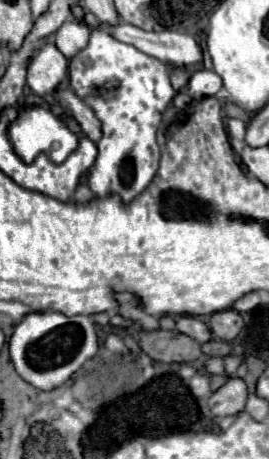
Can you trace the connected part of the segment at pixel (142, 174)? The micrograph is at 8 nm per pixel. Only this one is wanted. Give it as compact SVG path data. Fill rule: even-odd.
M93 30L87 48L69 60L69 82L79 98L91 104L103 124L103 138L97 142L99 156L89 170L89 188L97 198L119 196L129 204L139 196L159 168L159 146L155 132L163 120L163 112L175 96L169 82L165 62L143 54L131 44L115 40L105 30ZM119 80L115 92L97 94L97 86Z

